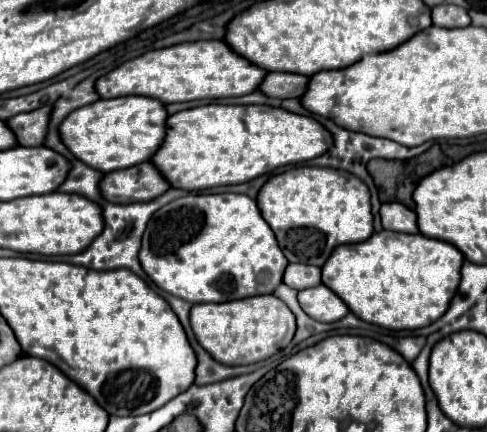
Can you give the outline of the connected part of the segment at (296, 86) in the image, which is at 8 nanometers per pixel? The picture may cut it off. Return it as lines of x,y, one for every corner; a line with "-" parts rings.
267,73
261,91
269,97
303,97
309,87
309,77
295,73

